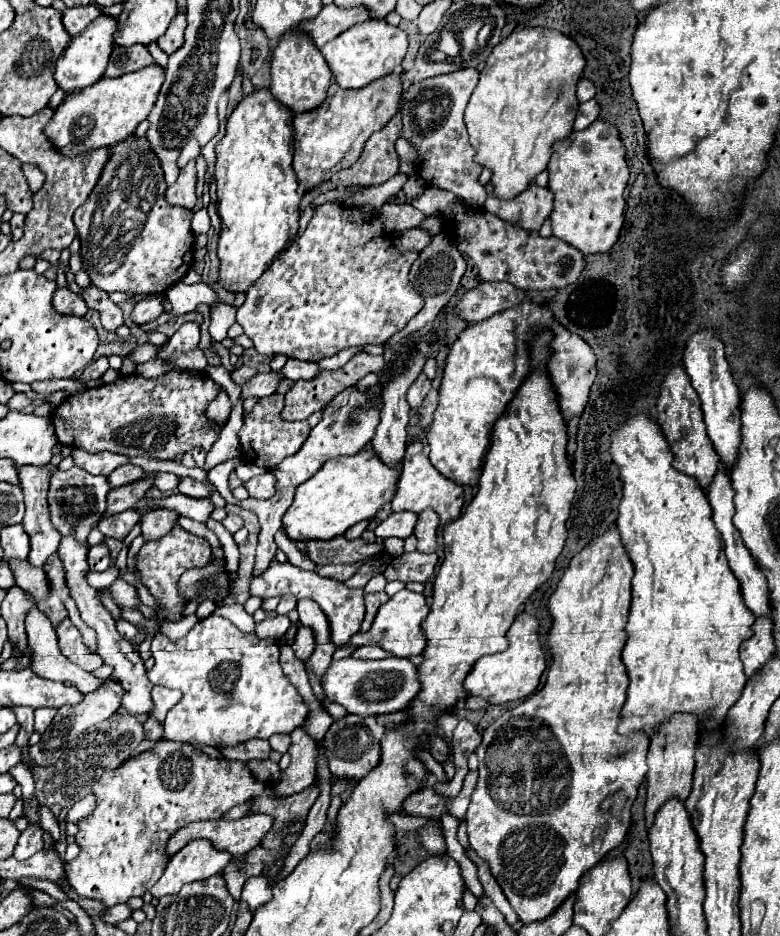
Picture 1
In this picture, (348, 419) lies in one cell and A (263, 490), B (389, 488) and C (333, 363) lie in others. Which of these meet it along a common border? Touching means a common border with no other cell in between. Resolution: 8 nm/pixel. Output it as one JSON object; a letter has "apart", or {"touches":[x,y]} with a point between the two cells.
{"A":{"touches":[269,496]},"B":{"touches":[313,475]},"C":"apart"}

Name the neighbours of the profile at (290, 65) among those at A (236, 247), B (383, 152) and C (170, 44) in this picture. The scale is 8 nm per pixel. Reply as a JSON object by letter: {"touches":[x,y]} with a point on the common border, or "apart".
{"A":{"touches":[280,102]},"B":"apart","C":"apart"}

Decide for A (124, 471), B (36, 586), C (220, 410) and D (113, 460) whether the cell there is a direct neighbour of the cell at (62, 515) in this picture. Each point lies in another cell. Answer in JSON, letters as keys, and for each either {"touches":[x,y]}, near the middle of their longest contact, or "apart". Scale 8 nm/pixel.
{"A":{"touches":[108,483]},"B":"apart","C":"apart","D":{"touches":[89,472]}}

